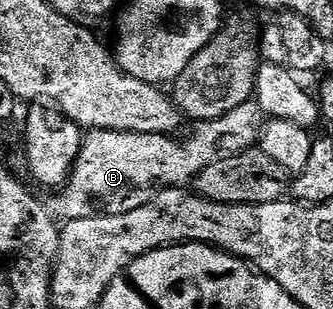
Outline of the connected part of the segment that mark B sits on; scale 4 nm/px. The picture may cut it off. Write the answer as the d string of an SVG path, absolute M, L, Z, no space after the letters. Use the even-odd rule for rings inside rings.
M250 101L218 119L198 122L193 128L193 135L186 139L122 131L88 132L68 183L54 194L57 196L53 207L51 203L52 214L68 221L131 213L131 209L147 205L159 192L188 184L209 165L252 148L263 130L263 114L257 102Z

